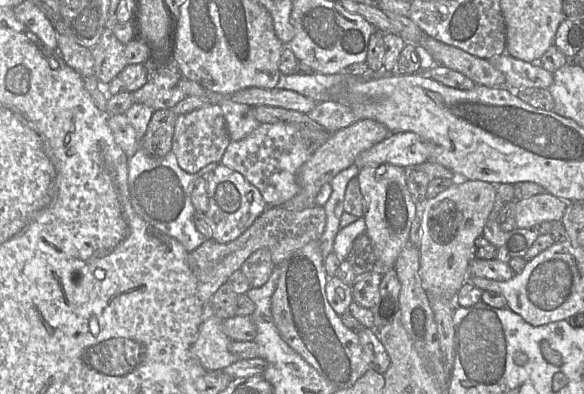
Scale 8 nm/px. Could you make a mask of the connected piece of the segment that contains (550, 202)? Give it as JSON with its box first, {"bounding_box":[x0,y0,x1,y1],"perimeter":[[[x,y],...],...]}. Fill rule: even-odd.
{"bounding_box":[516,193,567,228],"perimeter":[[[548,193],[516,200],[516,227],[533,228],[544,221],[561,221],[567,202]]]}

